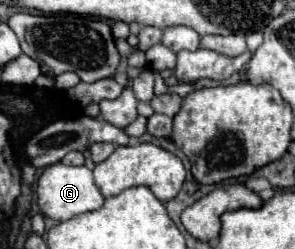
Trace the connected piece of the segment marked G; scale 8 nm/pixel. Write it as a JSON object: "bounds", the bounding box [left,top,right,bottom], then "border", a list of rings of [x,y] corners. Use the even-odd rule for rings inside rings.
{"bounds":[37,162,105,222],"border":[[[61,162],[47,166],[37,182],[37,198],[43,216],[53,218],[57,222],[69,220],[77,214],[85,214],[91,210],[99,210],[105,204],[103,194],[93,182],[93,172],[87,166],[65,166]]]}

